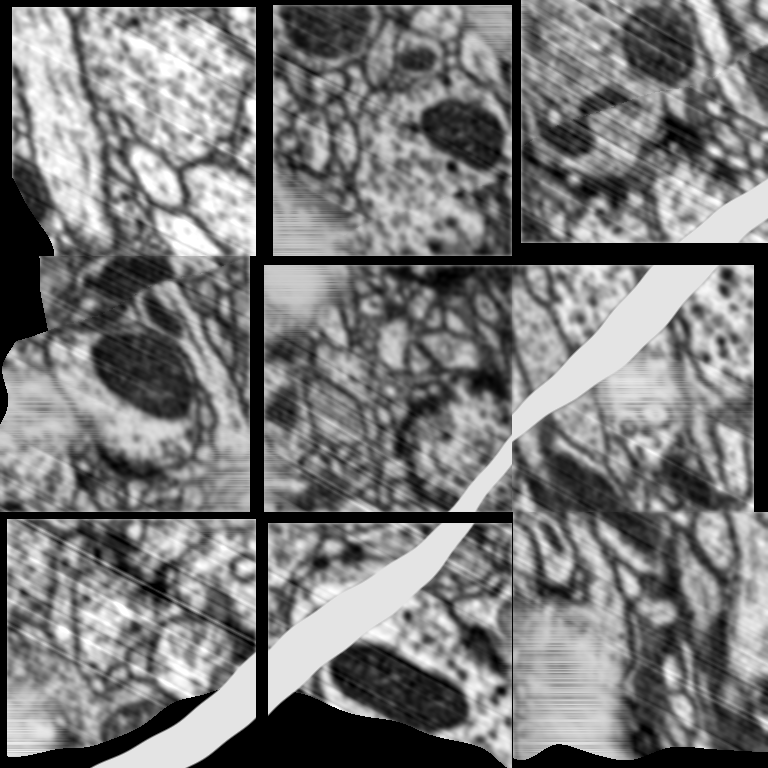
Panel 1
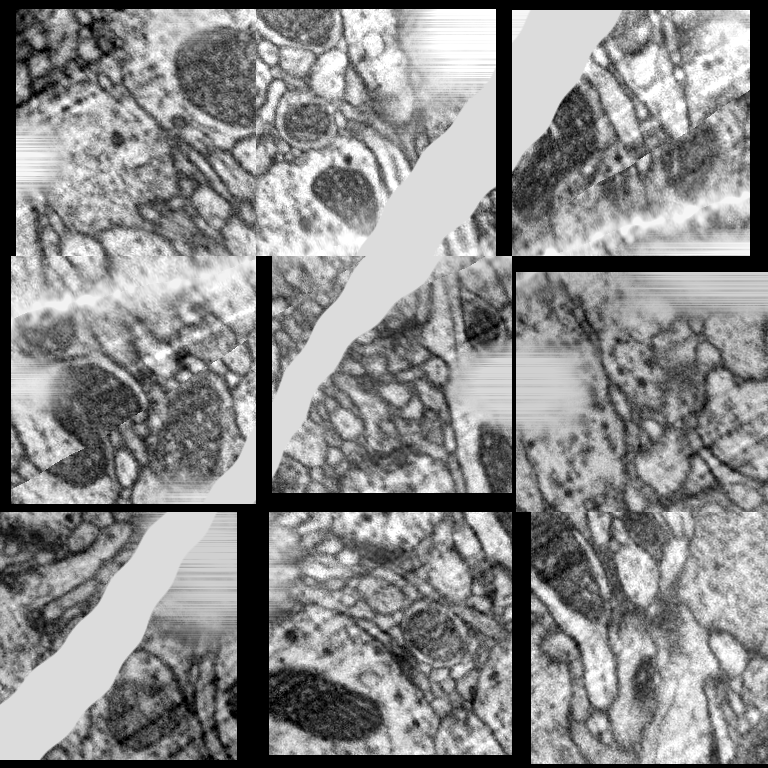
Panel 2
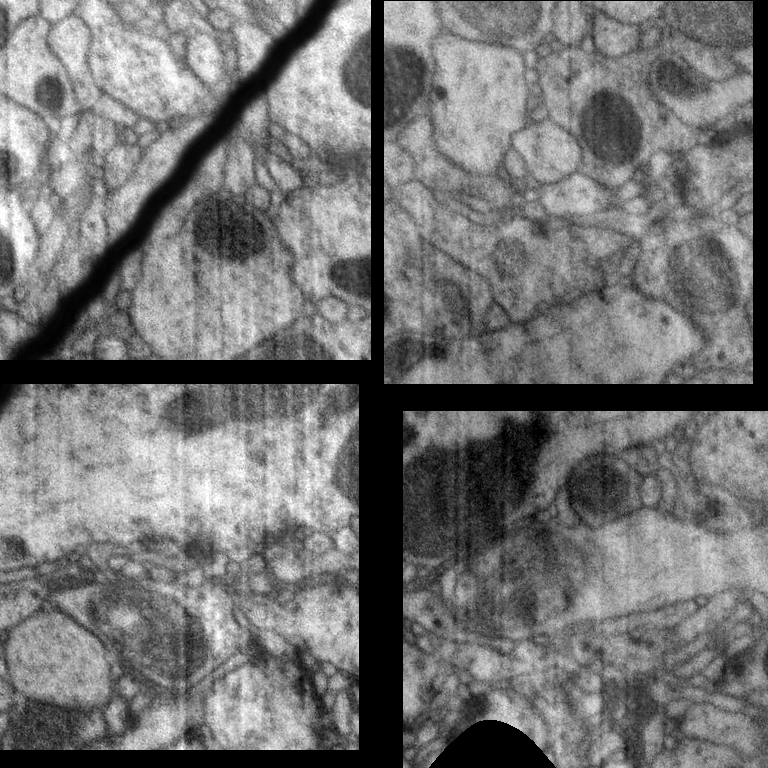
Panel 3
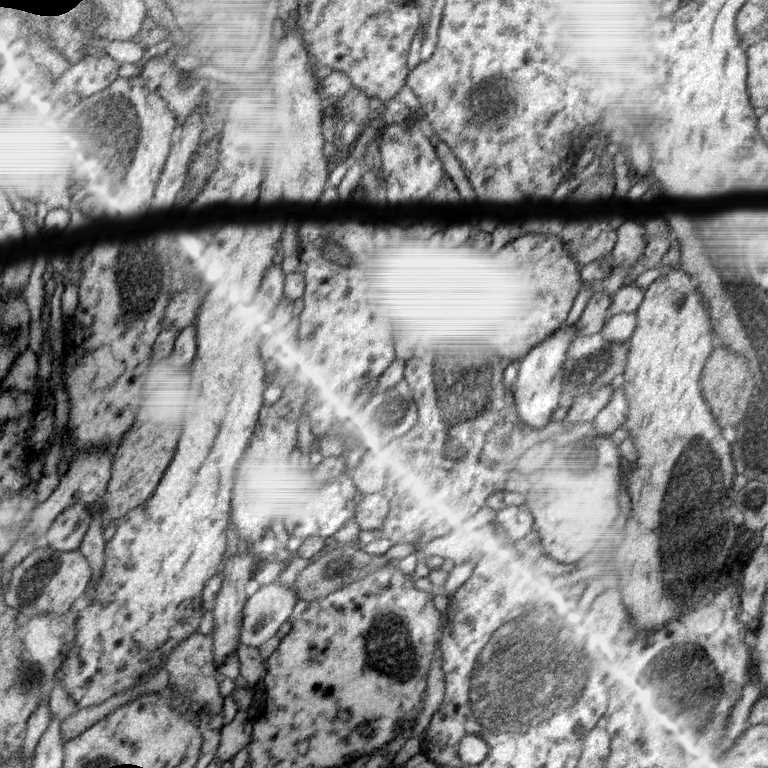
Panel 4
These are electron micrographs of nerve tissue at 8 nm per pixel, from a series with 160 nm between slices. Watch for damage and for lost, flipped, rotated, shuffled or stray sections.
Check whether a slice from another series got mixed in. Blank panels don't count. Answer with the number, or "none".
3

